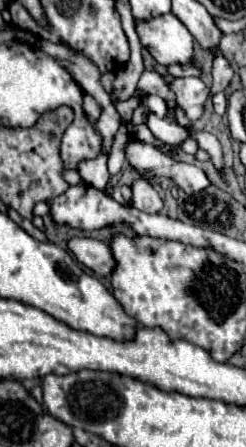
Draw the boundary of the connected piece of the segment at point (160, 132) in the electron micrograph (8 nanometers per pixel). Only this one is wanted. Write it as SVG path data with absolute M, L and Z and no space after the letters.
M169 109L167 111L167 119L157 119L153 113L147 121L147 127L151 129L151 133L159 139L159 141L165 141L169 145L177 145L181 139L187 137L187 131L183 127L179 127L173 111Z

